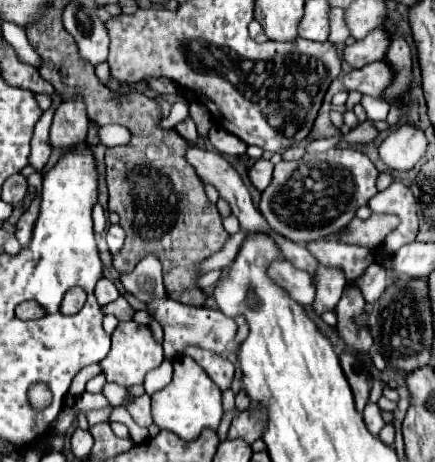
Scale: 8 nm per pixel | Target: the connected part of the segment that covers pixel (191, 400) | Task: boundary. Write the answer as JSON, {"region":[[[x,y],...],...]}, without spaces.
{"region":[[[181,357],[173,363],[173,381],[151,395],[151,399],[153,421],[159,425],[159,429],[169,429],[185,441],[199,437],[203,429],[217,431],[223,417],[221,389],[211,381],[211,377],[207,377],[207,373],[203,373],[203,367],[191,357]]]}

